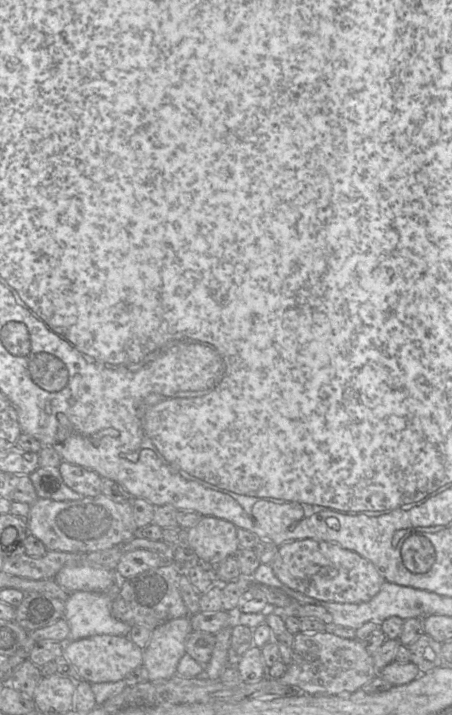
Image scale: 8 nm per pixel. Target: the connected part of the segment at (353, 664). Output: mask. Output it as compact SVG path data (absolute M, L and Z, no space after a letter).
M326 631L299 632L294 635L292 662L284 675L276 680L293 688L294 694L340 695L360 690L378 675L373 656L357 638L345 639Z

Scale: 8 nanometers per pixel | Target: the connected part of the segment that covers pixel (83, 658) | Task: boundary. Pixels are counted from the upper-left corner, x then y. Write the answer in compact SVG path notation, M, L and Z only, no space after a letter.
M94 635L64 644L63 656L75 667L81 679L90 684L118 682L142 665L143 649L128 636Z

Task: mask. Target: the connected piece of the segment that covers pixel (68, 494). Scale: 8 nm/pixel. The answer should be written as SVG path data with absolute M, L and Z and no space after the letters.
M58 467L38 468L28 476L40 499L74 501L84 498L84 496L65 485Z

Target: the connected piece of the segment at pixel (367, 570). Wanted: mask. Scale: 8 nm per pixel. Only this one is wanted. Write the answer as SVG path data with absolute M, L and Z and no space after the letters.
M314 539L282 544L270 566L275 576L287 587L327 602L368 602L378 594L386 581L376 566L360 554L333 542Z

